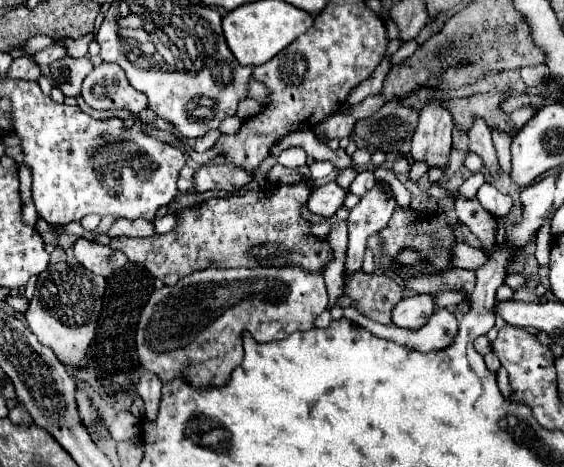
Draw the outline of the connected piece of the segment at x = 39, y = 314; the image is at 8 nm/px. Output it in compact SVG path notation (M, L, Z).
M69 260L51 262L45 272L39 274L35 294L25 312L29 330L47 344L65 366L83 368L87 364L87 348L95 336L97 318L101 314L105 294L105 278L87 272L81 264Z

